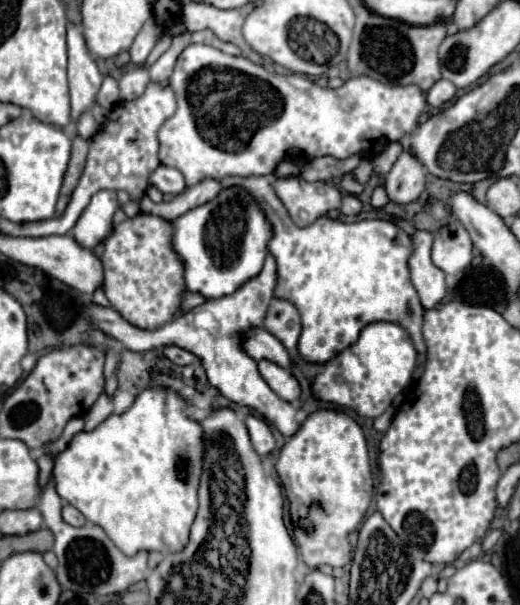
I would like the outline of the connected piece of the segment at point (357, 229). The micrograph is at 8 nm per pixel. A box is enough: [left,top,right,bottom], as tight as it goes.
[223,177,425,363]

